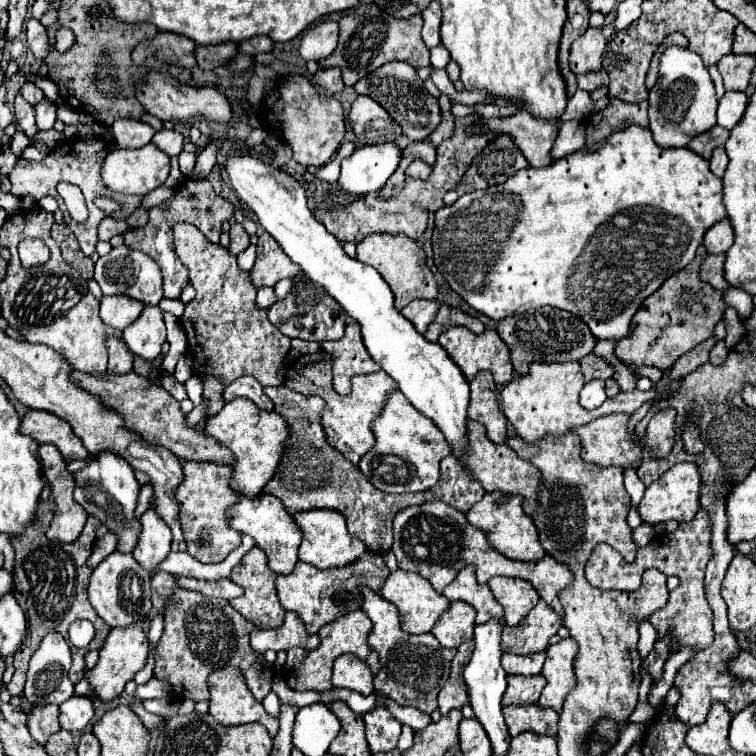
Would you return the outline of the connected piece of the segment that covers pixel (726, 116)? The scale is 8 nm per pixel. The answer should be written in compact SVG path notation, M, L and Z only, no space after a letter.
M727 91L721 101L719 101L719 109L717 109L717 123L725 129L733 129L741 117L743 111L747 107L747 95L741 91Z

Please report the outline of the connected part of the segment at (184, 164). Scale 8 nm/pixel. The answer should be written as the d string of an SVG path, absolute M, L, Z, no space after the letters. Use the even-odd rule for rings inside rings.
M182 151L178 155L179 168L184 175L188 175L194 168L197 155Z

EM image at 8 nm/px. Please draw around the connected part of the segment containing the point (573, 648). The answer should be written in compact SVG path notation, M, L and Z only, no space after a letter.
M569 637L559 641L557 645L547 647L547 659L543 665L543 677L547 679L547 685L541 693L539 705L541 707L551 707L557 713L561 713L565 697L577 683L575 673L573 673L573 661L577 655L577 643Z

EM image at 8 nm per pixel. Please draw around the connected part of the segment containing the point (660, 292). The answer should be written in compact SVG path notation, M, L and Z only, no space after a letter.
M699 245L695 261L671 275L651 297L645 299L631 321L631 333L625 339L617 341L615 355L621 361L635 367L653 365L665 371L681 353L687 353L713 335L713 329L723 319L723 311L727 309L727 305L723 301L723 291L713 289L699 277L699 269L705 257L707 249L705 245Z

